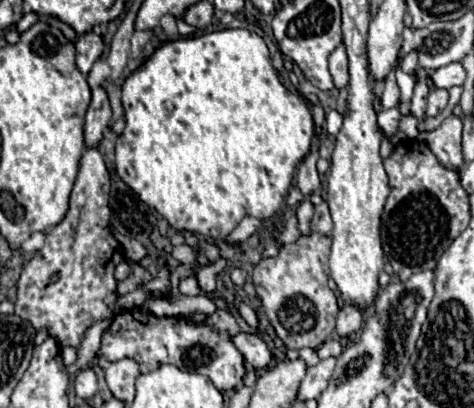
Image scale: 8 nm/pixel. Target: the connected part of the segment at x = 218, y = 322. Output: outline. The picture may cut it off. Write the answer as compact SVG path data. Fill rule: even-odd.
M140 308L124 310L112 318L108 330L102 334L102 344L96 358L104 356L110 362L132 358L138 362L142 374L156 370L160 364L172 364L180 370L208 376L212 384L224 392L242 382L246 374L244 356L232 342L232 336L238 332L240 326L236 324L236 318L226 310L216 310L204 322L188 322L186 318L158 318Z

